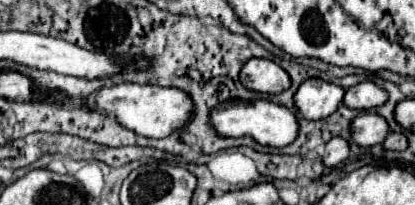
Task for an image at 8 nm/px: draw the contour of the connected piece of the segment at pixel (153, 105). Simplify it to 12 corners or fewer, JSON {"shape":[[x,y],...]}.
{"shape":[[131,82],[101,86],[95,108],[147,138],[189,122],[189,96]]}

